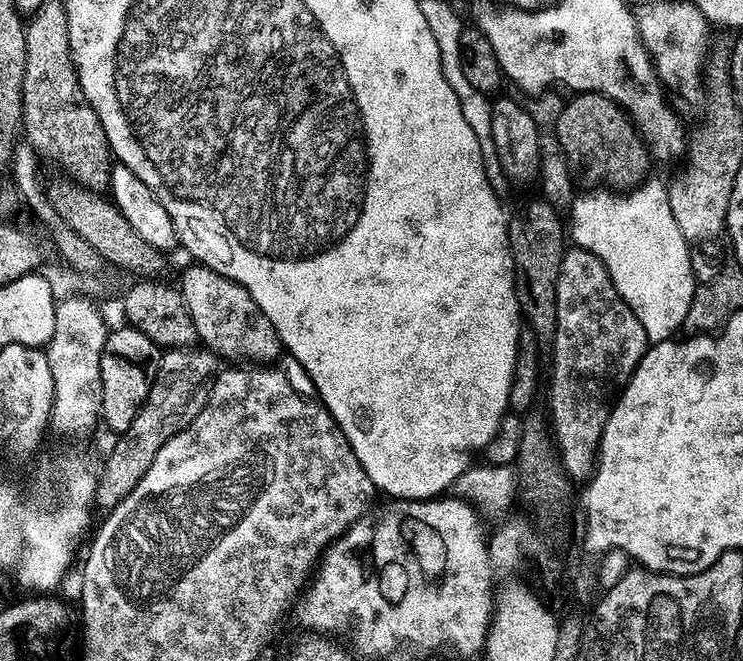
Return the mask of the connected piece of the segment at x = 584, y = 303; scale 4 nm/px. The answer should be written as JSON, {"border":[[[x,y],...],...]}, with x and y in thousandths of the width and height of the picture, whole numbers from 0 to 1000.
{"border":[[[766,374],[756,390],[748,428],[748,507],[743,510],[740,525],[743,582],[738,587],[738,617],[743,622],[740,648],[746,655],[751,694],[766,726],[791,729],[802,713],[808,664],[824,625],[824,613],[845,581],[873,519],[864,487],[859,487],[853,469],[848,469],[845,458],[832,445],[813,398],[786,375]]]}

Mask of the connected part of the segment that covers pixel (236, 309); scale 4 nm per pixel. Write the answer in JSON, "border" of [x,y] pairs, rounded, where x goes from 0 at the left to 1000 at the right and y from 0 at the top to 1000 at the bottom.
{"border":[[[254,398],[240,434],[248,446],[250,469],[261,481],[268,519],[301,548],[327,548],[334,554],[361,554],[380,539],[380,522],[363,481],[353,475],[347,457],[320,427],[283,408],[275,399]]]}

